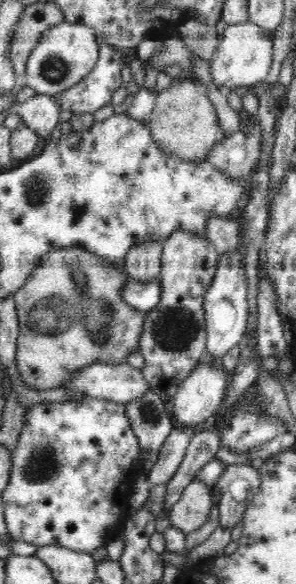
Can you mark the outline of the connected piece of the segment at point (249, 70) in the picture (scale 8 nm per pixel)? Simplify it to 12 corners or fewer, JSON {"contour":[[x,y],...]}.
{"contour":[[250,19],[221,26],[216,89],[251,87],[271,69],[273,35]]}

